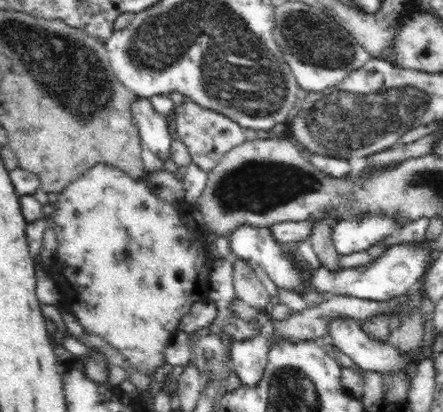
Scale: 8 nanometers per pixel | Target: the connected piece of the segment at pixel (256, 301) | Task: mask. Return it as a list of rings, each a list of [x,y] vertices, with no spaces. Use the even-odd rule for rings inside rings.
[[[233,253],[229,259],[234,263],[232,280],[234,280],[236,298],[248,303],[255,309],[265,312],[270,295],[252,270],[252,263],[236,258]]]

